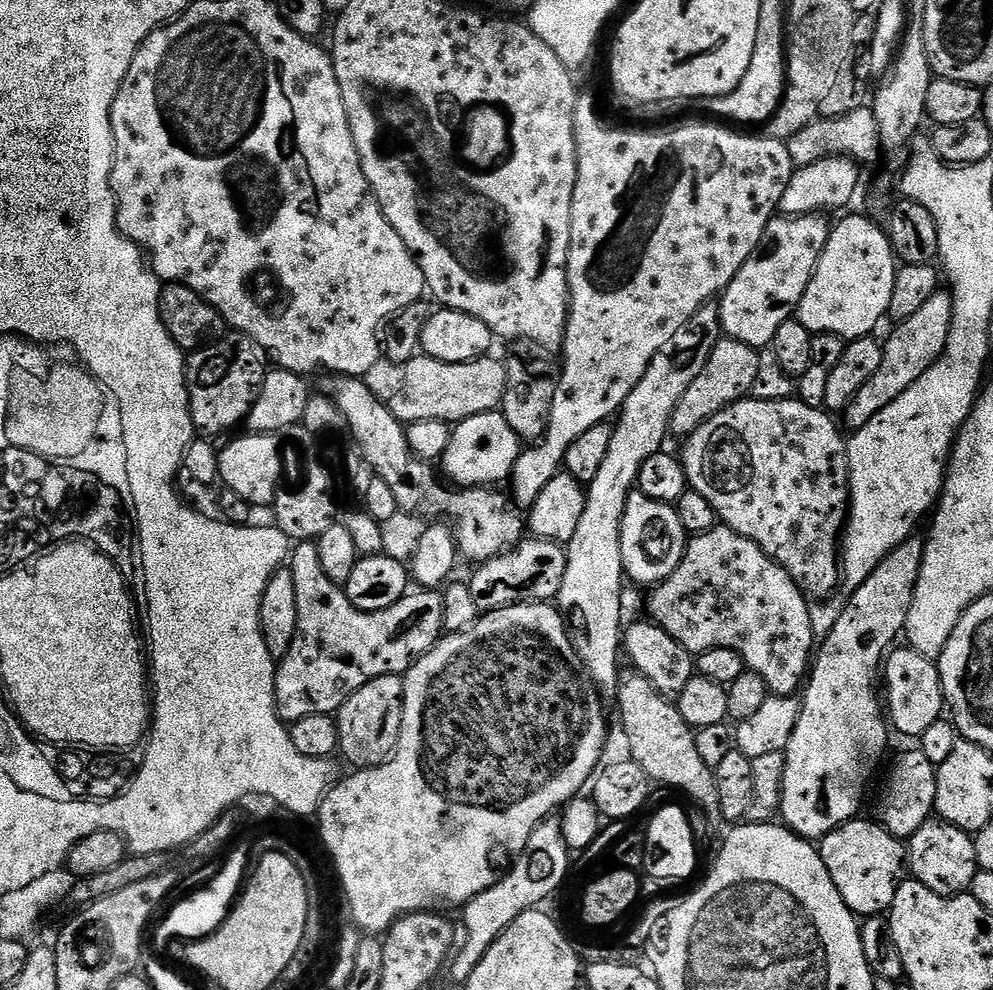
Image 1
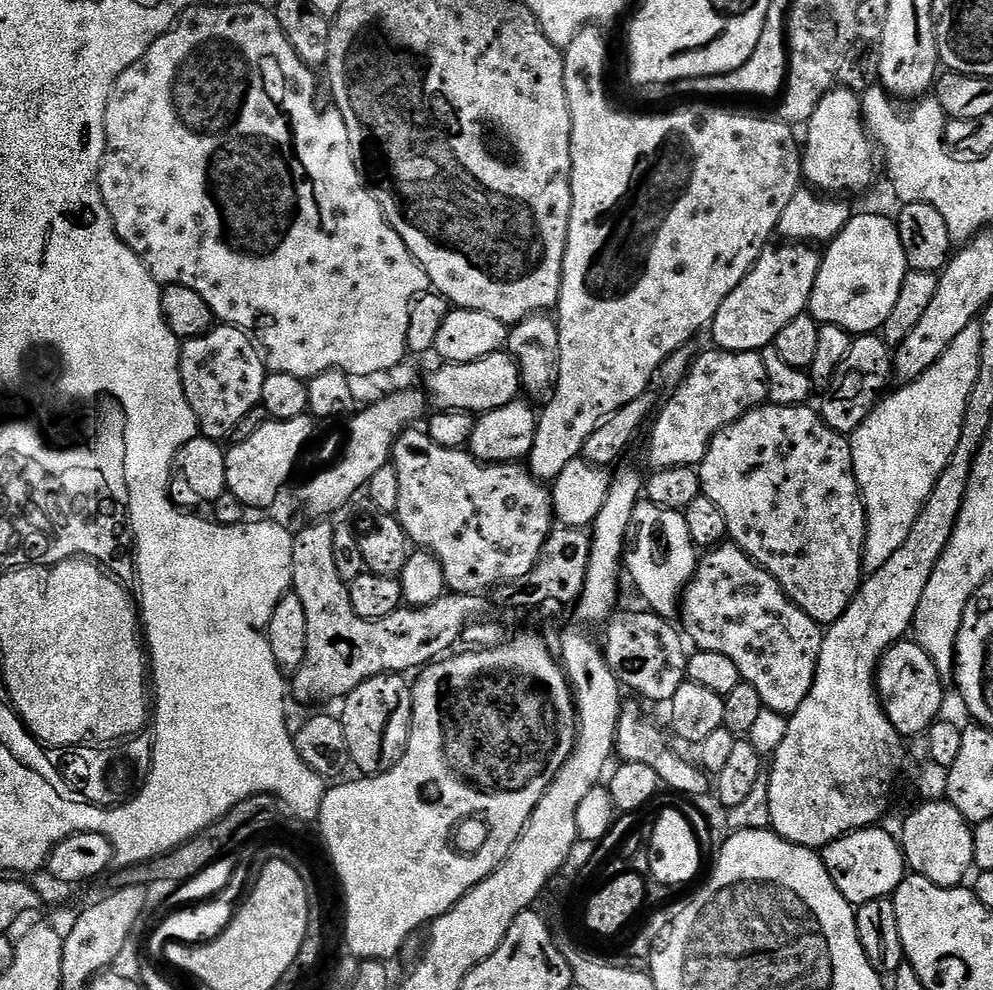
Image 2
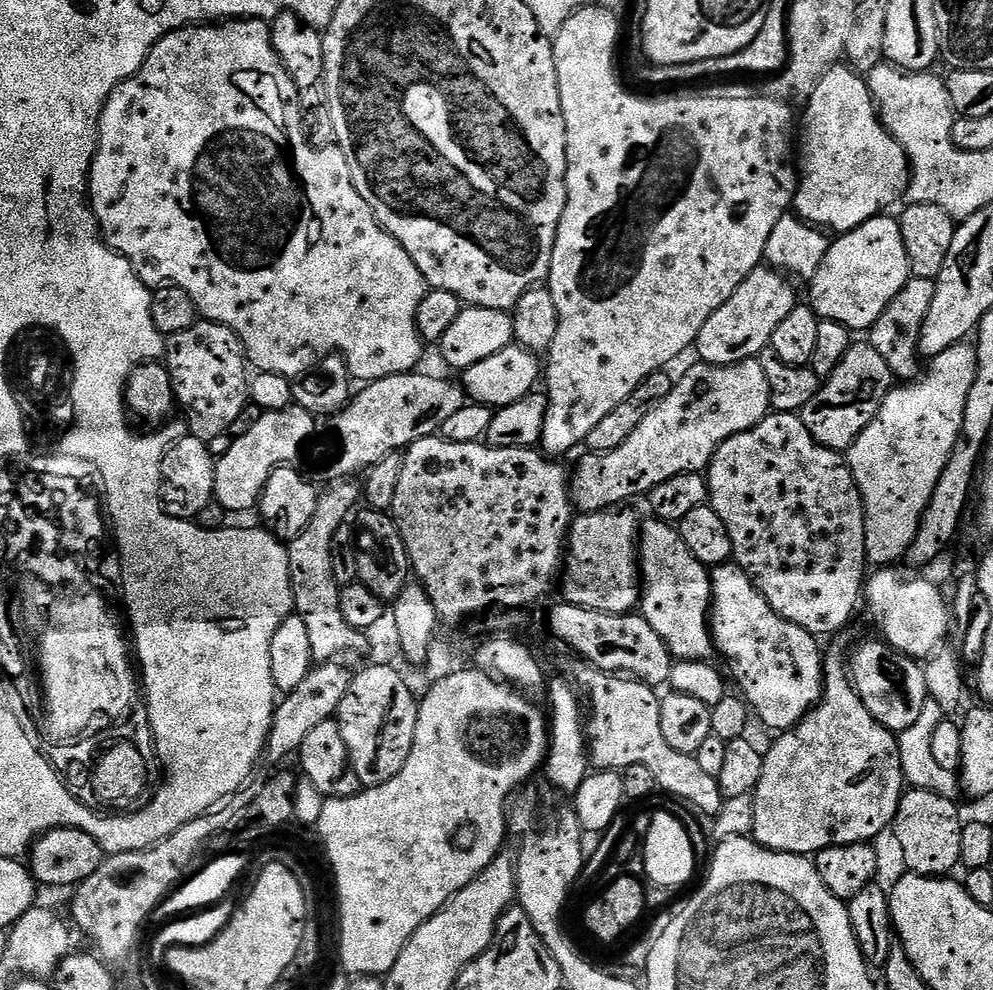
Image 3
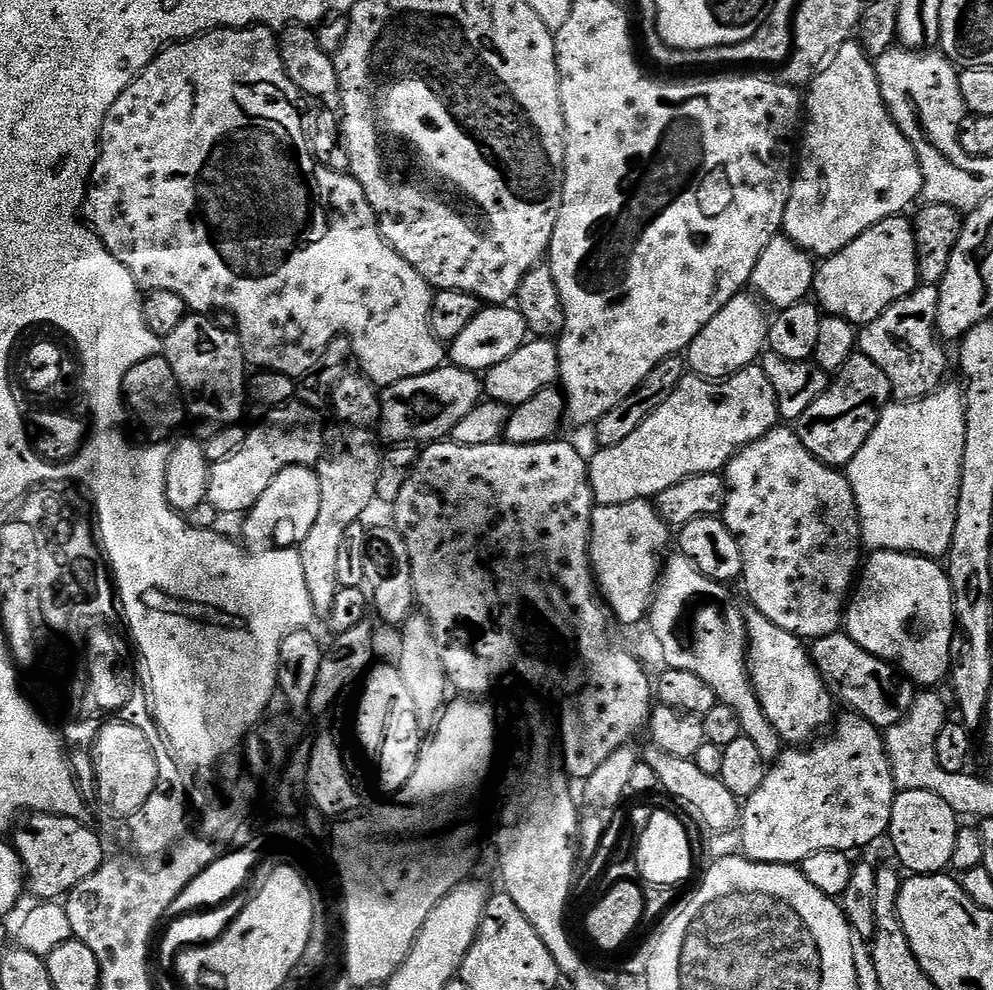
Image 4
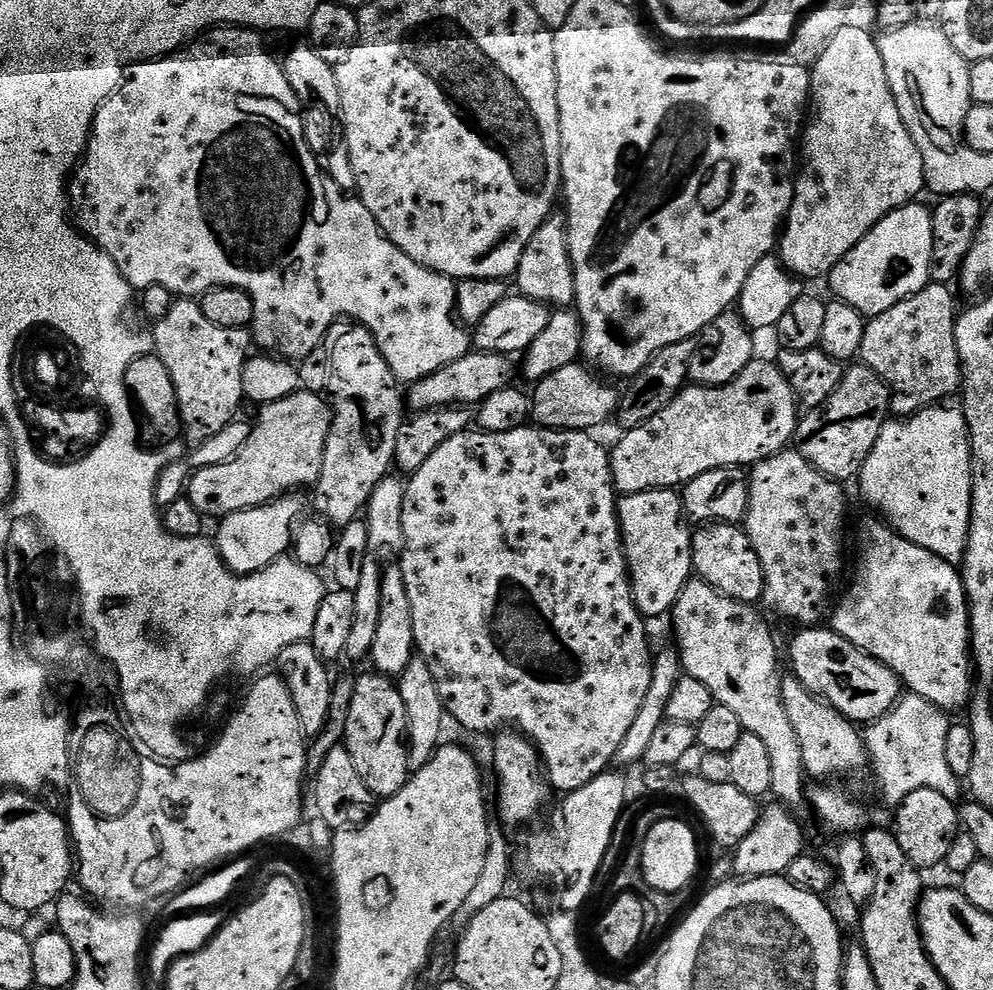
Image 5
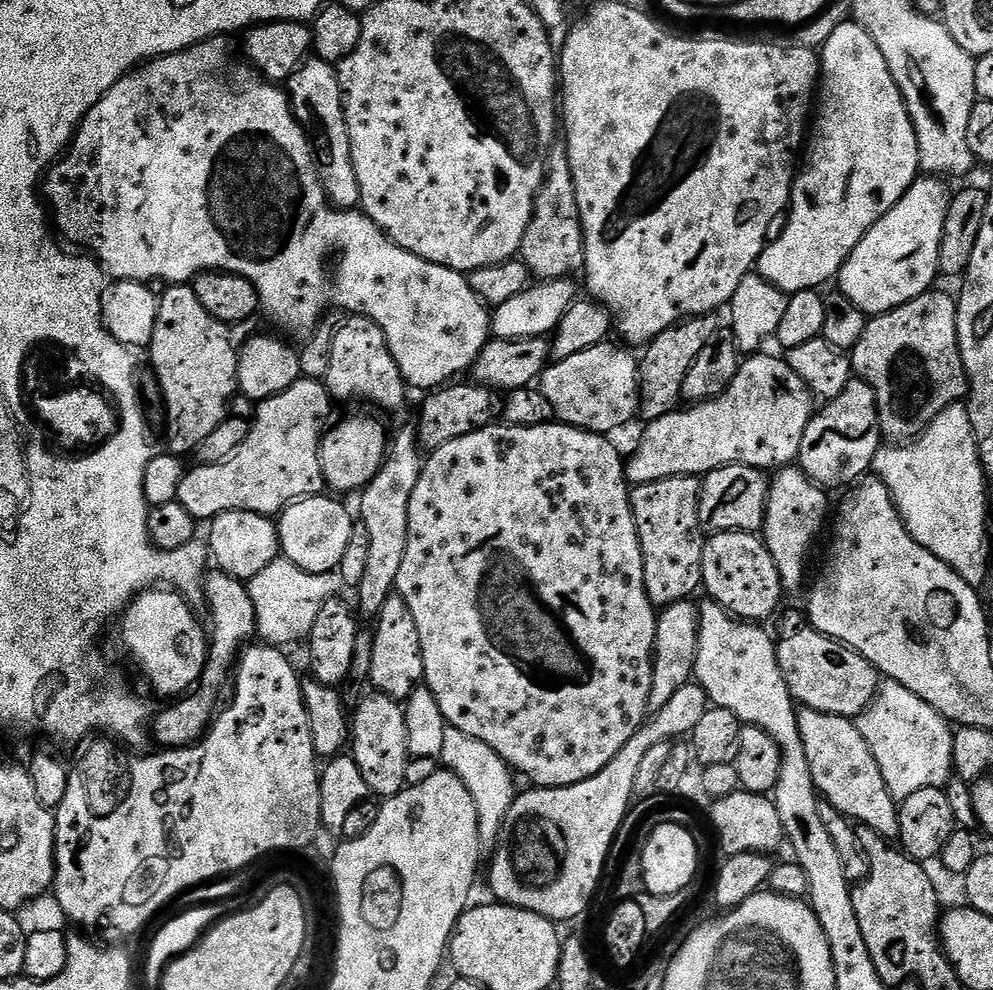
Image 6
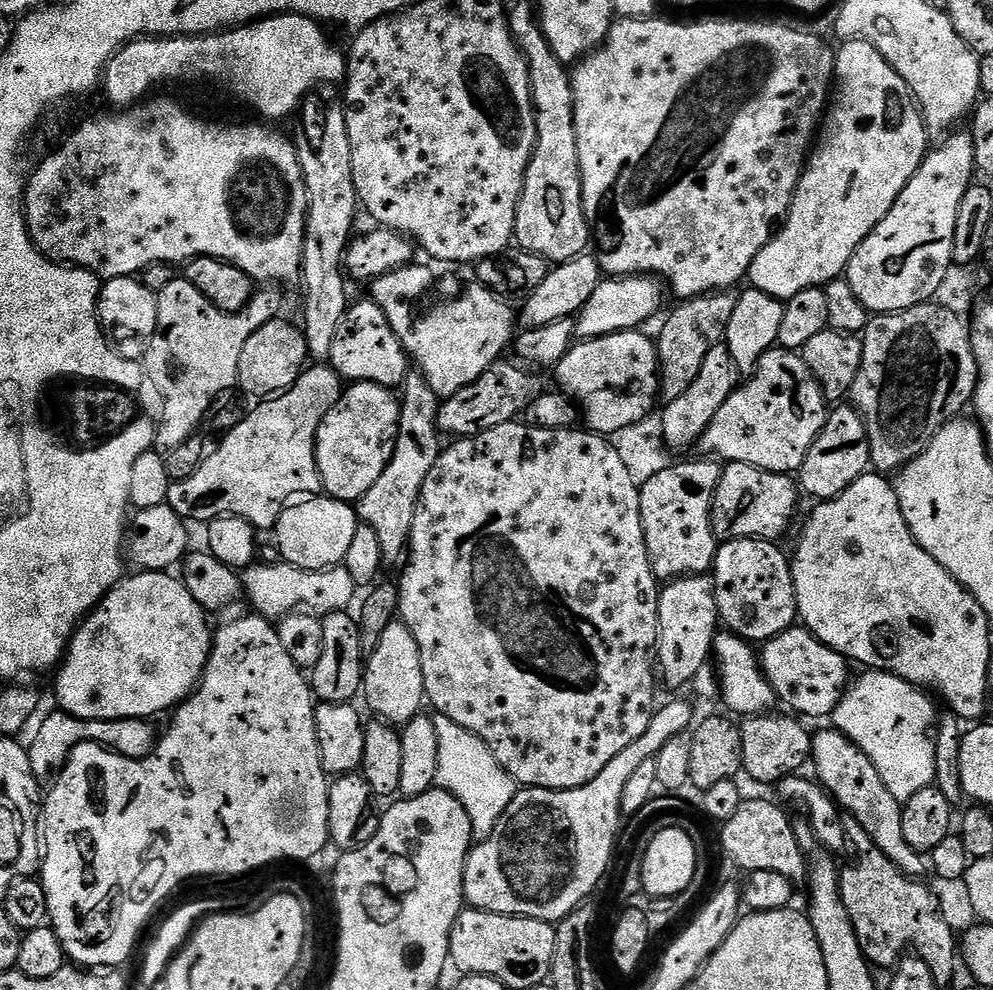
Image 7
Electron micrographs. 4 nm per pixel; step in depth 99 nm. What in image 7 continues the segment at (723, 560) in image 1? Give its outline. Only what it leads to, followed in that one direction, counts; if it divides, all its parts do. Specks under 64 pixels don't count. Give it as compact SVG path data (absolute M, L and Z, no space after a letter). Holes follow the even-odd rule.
M827 727L820 733L817 731L812 737L810 764L811 767L816 767L815 779L824 785L825 790L831 794L841 809L851 819L857 820L862 826L862 830L866 830L871 847L882 850L882 854L886 858L890 858L890 862L894 862L894 866L898 866L898 870L902 870L902 874L913 878L923 877L924 868L926 872L926 856L925 853L914 850L914 846L910 846L910 842L906 842L906 834L902 831L902 814L904 813L902 801L894 798L894 794L890 794L890 790L886 790L886 782L882 782L882 774L878 774L878 770L874 770L874 762L870 762L870 758L866 758L866 754L862 754L858 745L850 742L850 738L846 738L841 732L836 731L835 727Z

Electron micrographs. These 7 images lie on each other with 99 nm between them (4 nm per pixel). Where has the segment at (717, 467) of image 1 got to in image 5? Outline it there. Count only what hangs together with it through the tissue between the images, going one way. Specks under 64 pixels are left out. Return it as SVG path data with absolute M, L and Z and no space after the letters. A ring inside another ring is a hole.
M795 450L779 452L751 465L748 485L750 502L742 527L754 546L754 554L758 554L758 562L762 562L763 603L768 603L778 615L793 620L796 626L819 625L833 607L832 591L844 572L844 519L848 516L848 500L840 489L843 487L821 474Z

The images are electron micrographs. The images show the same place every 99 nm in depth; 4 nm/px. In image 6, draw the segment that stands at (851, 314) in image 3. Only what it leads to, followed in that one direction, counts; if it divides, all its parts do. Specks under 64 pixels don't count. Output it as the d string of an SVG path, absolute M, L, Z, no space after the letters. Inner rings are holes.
M940 178L917 179L911 190L854 246L850 258L840 268L839 291L869 317L918 298L938 280L938 250L950 199L944 184L947 183Z

